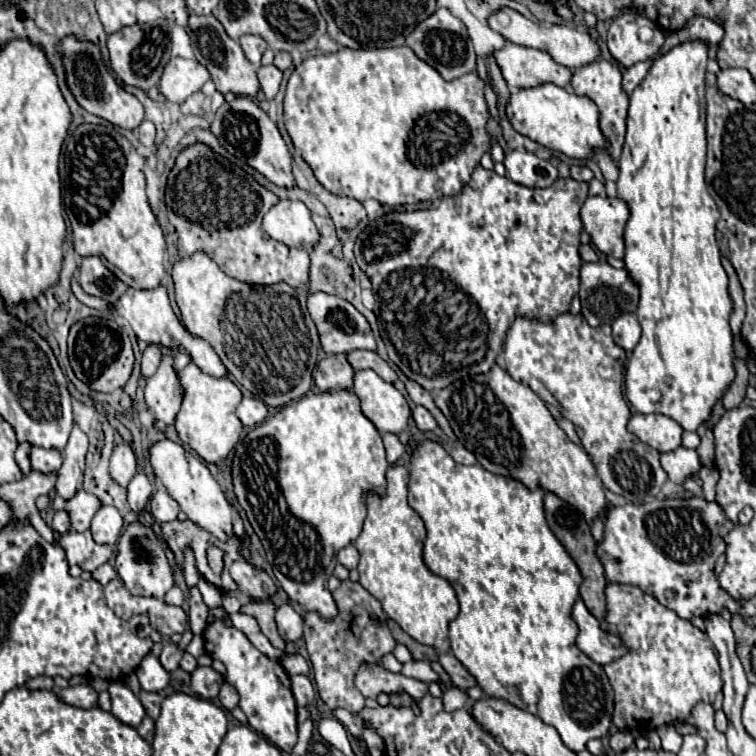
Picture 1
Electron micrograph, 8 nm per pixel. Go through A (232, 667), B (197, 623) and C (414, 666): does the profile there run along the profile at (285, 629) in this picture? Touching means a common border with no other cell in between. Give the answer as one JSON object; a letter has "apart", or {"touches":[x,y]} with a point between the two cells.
{"A":"apart","B":"apart","C":"apart"}

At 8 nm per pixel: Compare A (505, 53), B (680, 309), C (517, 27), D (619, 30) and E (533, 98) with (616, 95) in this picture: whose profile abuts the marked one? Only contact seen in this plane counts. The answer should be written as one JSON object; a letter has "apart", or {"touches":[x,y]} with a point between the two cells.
{"A":{"touches":[570,81]},"B":{"touches":[626,128]},"C":{"touches":[588,63]},"D":{"touches":[616,62]},"E":{"touches":[598,114]}}

